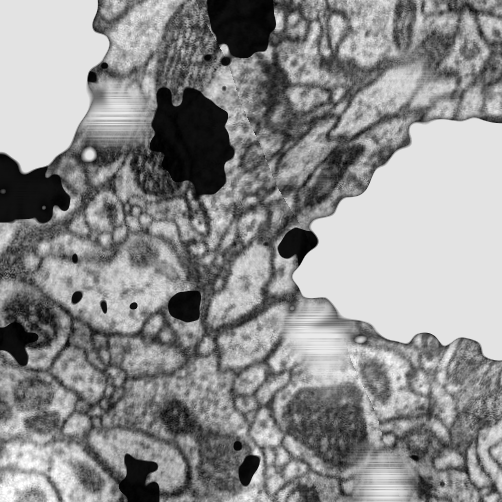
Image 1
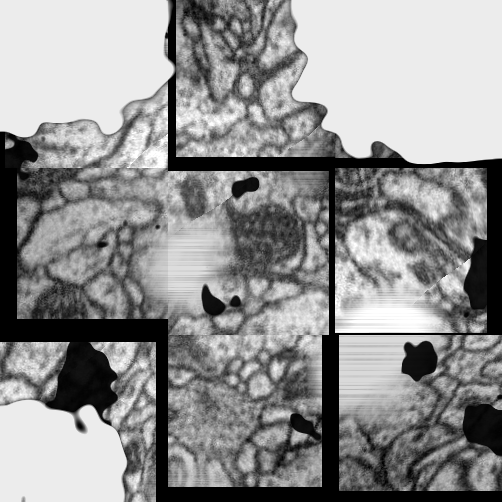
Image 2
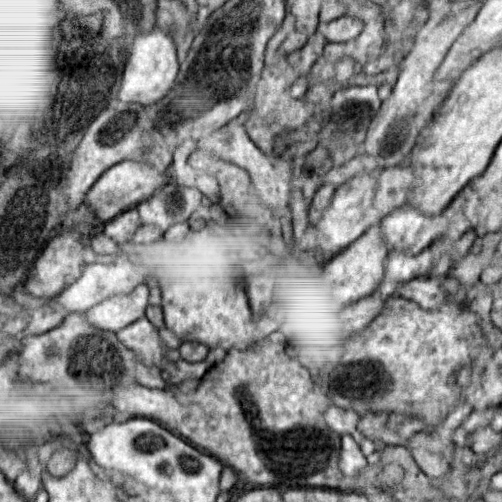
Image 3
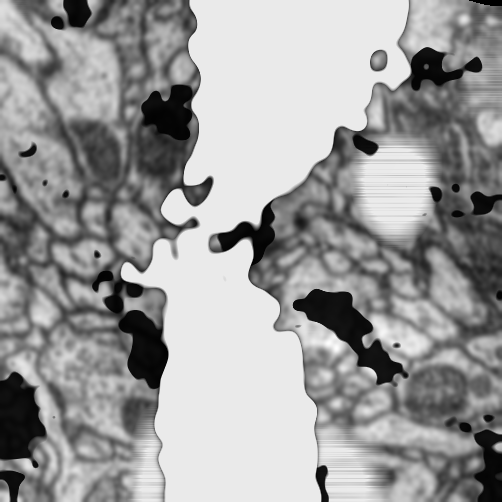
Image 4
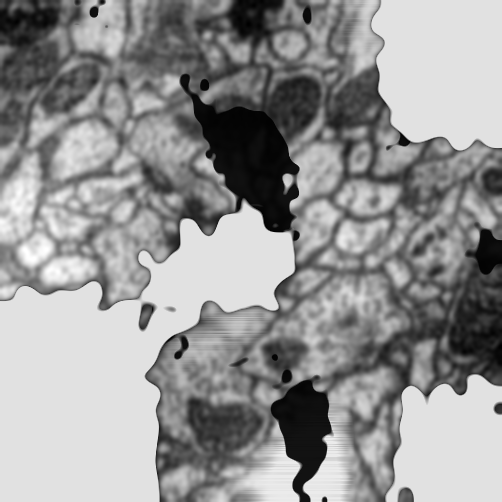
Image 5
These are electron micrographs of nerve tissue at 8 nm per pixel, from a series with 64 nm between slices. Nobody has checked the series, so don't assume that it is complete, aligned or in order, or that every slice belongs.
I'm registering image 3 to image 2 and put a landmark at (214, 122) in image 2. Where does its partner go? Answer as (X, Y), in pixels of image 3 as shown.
(250, 334)

